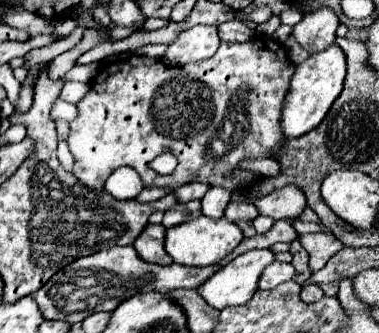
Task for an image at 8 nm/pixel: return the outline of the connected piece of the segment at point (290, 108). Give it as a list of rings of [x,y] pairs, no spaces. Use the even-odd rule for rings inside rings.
[[[337,44],[329,46],[323,54],[313,54],[305,62],[295,66],[295,74],[291,78],[291,86],[287,92],[287,98],[283,100],[283,114],[281,114],[281,132],[285,138],[297,138],[307,134],[309,130],[317,128],[325,114],[329,112],[331,104],[339,96],[339,90],[343,88],[347,66],[345,66],[345,54],[339,50]]]

